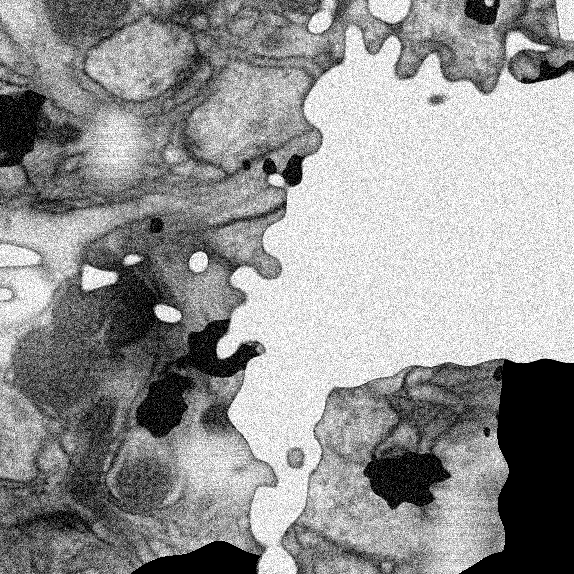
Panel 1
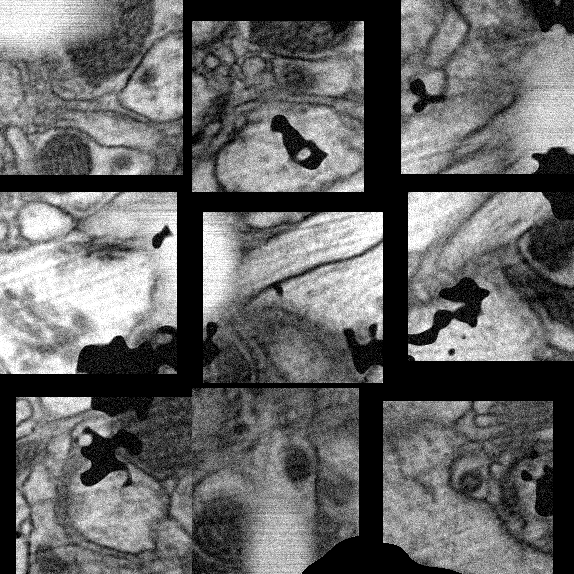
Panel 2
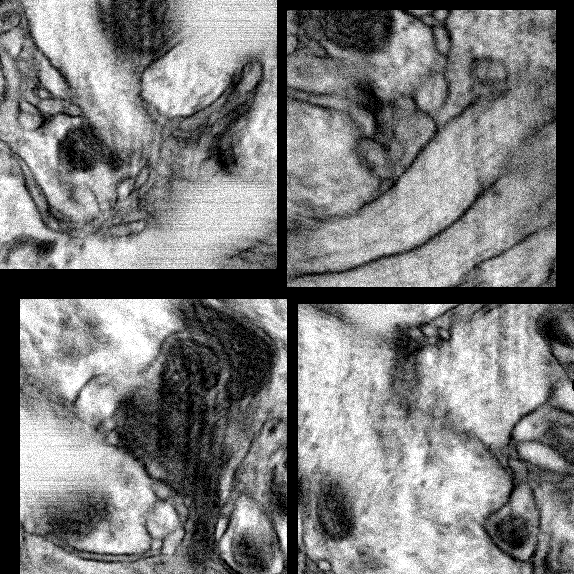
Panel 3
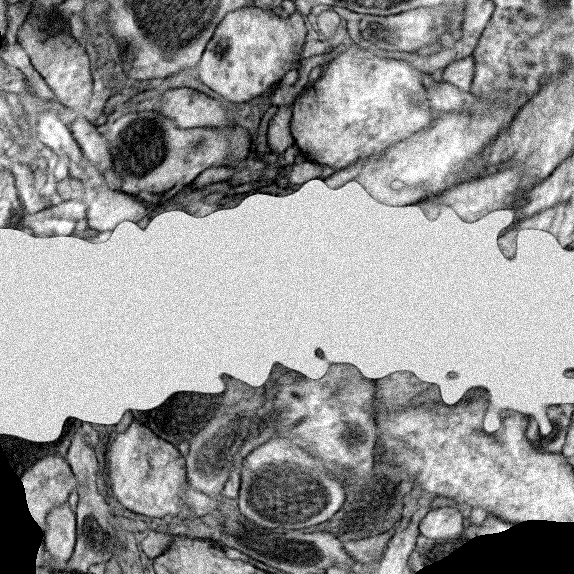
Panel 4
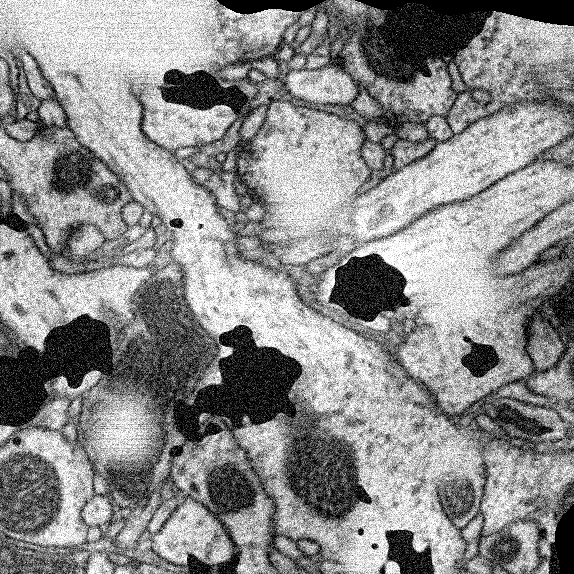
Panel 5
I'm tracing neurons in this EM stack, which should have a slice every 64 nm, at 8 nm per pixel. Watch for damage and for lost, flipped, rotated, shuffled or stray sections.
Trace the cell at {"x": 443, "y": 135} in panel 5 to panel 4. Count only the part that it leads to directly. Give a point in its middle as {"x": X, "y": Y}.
{"x": 477, "y": 10}

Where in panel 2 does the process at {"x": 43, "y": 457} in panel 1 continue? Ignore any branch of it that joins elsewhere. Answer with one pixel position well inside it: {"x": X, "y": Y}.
{"x": 174, "y": 542}

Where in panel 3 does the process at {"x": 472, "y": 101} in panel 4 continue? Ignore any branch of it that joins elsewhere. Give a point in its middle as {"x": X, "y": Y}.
{"x": 382, "y": 161}

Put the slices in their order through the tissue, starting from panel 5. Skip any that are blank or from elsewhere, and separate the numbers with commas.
5, 3, 1, 2, 4

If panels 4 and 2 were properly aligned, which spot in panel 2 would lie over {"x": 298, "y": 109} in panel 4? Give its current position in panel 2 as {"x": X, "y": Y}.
{"x": 223, "y": 157}

